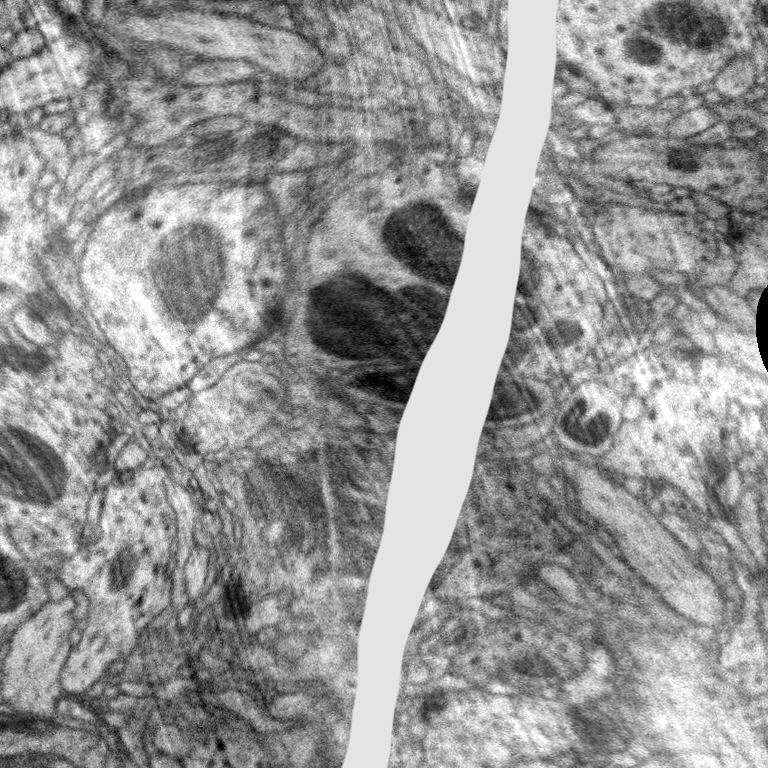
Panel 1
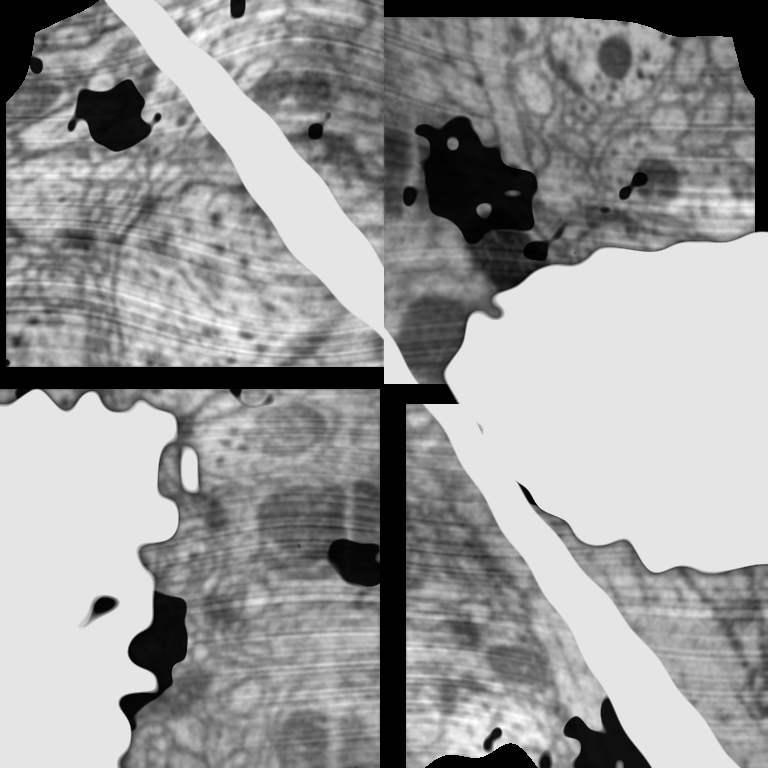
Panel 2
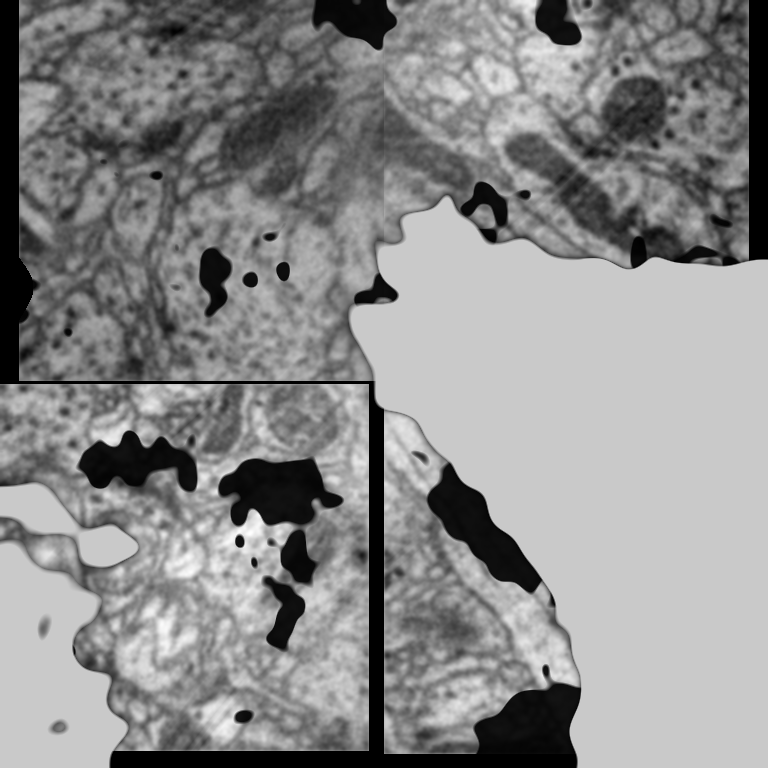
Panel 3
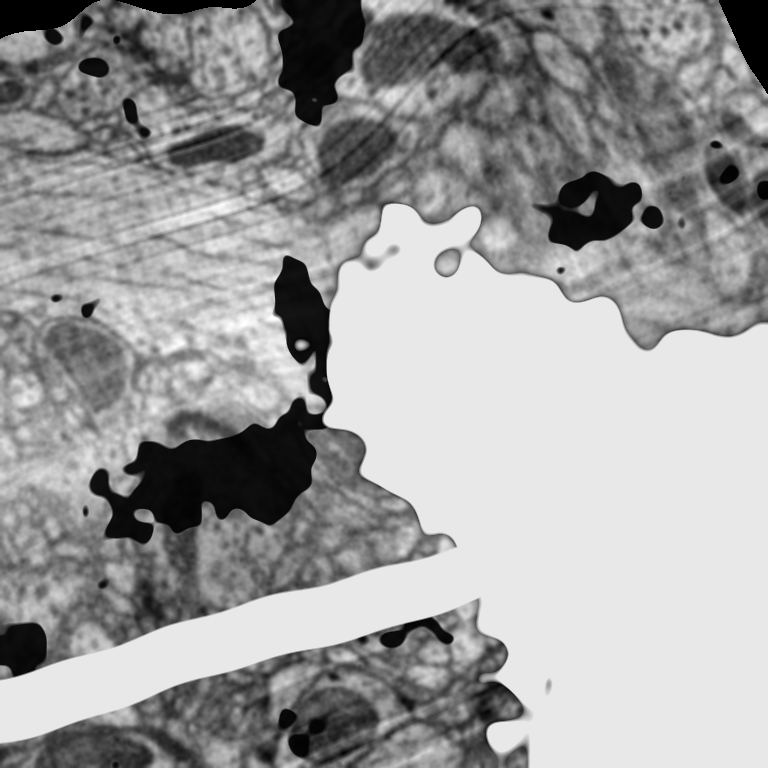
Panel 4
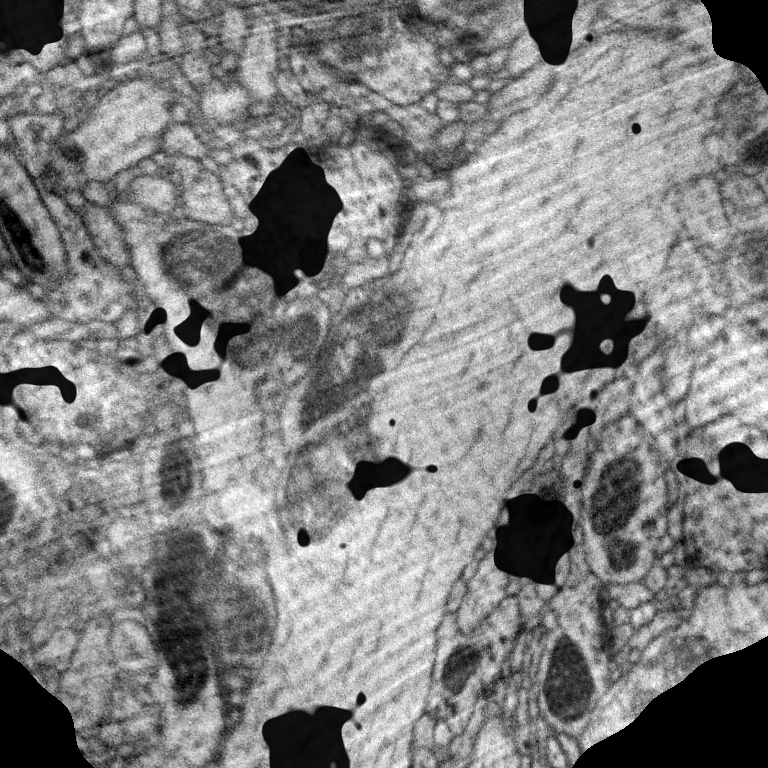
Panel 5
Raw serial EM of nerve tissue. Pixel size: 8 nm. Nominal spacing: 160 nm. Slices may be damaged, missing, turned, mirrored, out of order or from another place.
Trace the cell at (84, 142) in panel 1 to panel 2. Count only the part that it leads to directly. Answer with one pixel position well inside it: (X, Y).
(106, 171)

